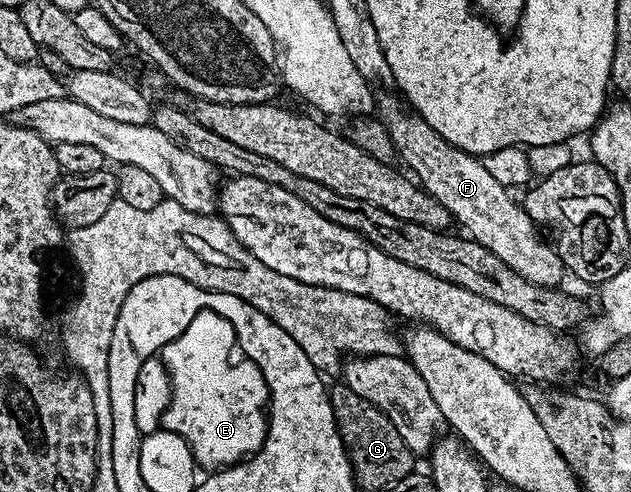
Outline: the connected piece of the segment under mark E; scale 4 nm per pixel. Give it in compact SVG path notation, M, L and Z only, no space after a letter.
M205 310L159 352L171 382L170 404L163 414L162 427L186 440L202 469L217 470L240 463L255 455L267 436L267 383L251 360L230 362L236 344L233 326L219 314Z

